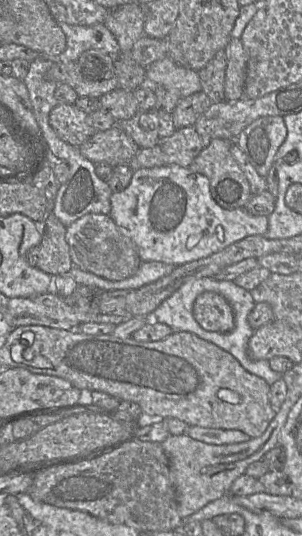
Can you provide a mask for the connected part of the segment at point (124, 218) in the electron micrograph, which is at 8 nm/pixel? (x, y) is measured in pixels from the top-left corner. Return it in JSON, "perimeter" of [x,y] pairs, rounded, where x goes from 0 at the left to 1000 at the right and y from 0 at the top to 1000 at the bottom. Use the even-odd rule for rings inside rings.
{"perimeter":[[[536,308],[440,321],[427,347],[368,364],[364,399],[384,420],[440,450],[470,489],[520,487],[579,498],[689,479],[752,459],[838,438],[877,438],[884,403],[831,401],[811,386],[735,388],[702,368],[692,336],[626,312]]]}

